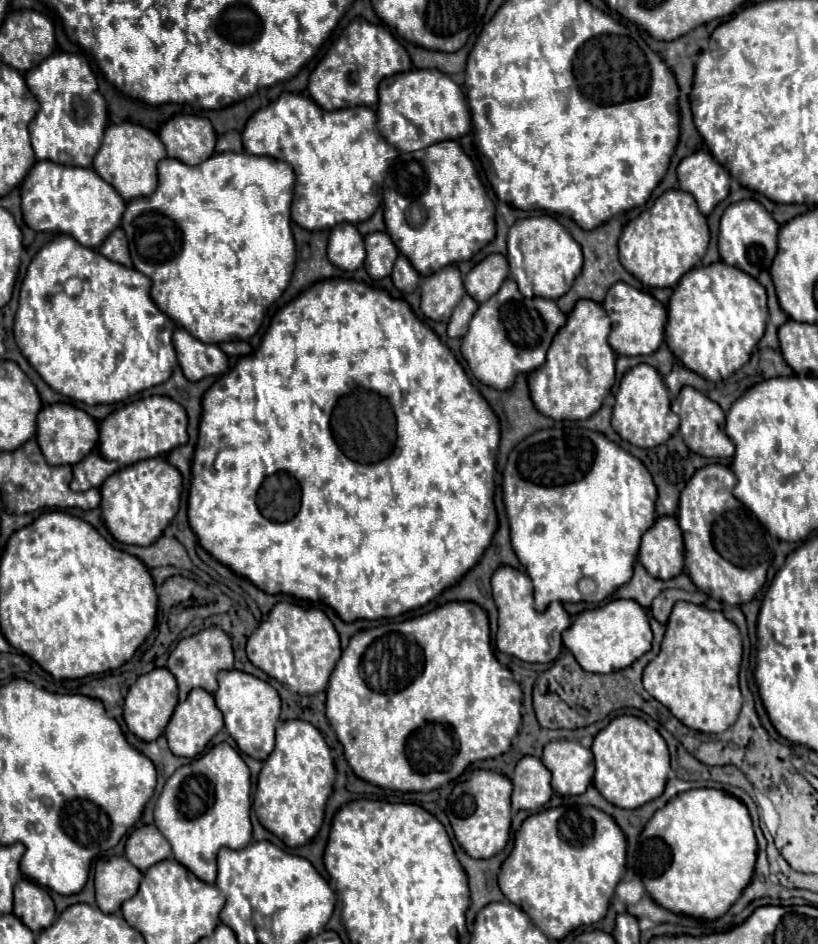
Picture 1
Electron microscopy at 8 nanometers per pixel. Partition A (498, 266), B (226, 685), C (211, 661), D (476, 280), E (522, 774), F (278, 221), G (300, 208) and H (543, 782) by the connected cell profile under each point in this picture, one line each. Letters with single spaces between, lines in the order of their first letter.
A D
B
C
E H
F
G

